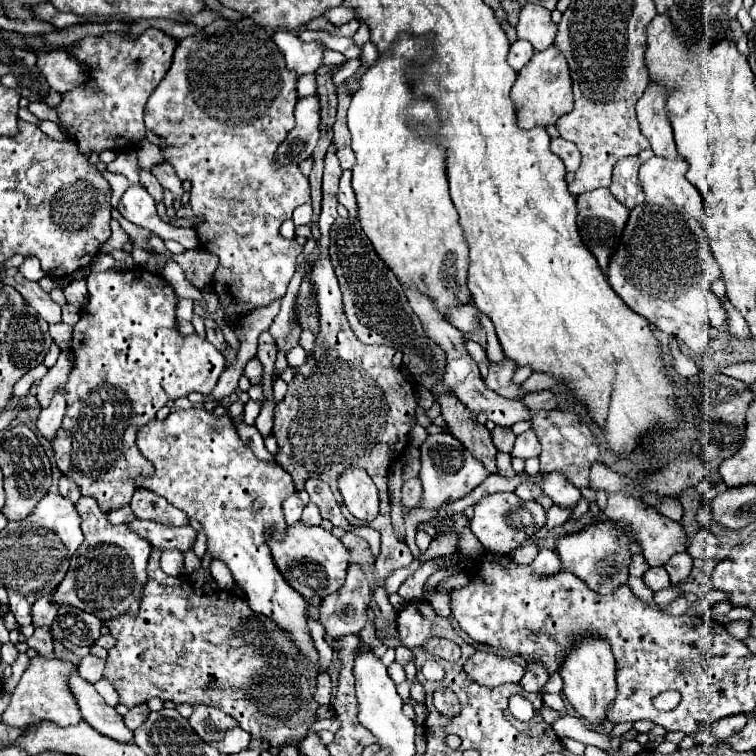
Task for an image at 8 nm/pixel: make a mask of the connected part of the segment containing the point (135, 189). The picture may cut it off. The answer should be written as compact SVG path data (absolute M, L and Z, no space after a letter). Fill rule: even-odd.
M138 183L138 185L130 185L124 193L124 197L120 199L118 211L134 225L140 225L152 233L156 233L160 239L172 239L182 243L186 249L196 249L200 247L198 235L194 229L178 229L176 225L166 225L160 221L160 217L156 215L156 203L152 199L152 195L148 195L148 191Z

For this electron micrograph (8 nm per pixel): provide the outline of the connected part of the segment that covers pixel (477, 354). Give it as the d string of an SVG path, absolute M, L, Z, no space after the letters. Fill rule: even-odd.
M466 340L465 347L475 361L479 363L486 359L488 361L488 367L490 367L491 362L488 360L484 349L478 343L471 340Z

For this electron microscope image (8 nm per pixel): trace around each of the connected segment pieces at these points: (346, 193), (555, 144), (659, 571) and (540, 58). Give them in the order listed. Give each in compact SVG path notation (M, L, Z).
M344 171L344 173L342 173L342 179L340 179L340 191L338 191L338 201L348 209L350 217L358 217L356 195L354 195L352 185L350 185L350 171Z
M556 137L556 139L552 139L550 149L552 149L552 153L556 153L564 161L566 171L576 171L576 167L580 165L580 151L574 143L570 143L562 137Z
M650 567L644 575L642 575L644 583L652 589L652 591L660 591L664 587L670 587L670 577L666 573L664 567Z
M552 45L544 51L536 51L530 63L518 73L518 81L512 87L512 97L518 107L518 123L528 129L534 125L552 125L558 117L572 111L574 99L572 99L572 79L570 69L566 63L564 53Z

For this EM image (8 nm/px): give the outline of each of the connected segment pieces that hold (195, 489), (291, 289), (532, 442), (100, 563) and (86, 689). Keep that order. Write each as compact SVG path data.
M192 407L192 409L184 409L184 411L174 411L174 413L170 413L164 421L158 421L158 419L152 419L150 423L146 423L144 427L140 427L140 431L136 433L136 445L138 445L138 451L154 465L154 475L138 475L138 477L134 477L134 485L138 487L138 489L150 489L150 491L154 491L156 495L162 495L166 501L170 501L174 507L178 507L178 509L182 509L190 519L196 519L200 525L202 525L202 529L204 529L204 533L206 533L206 549L208 549L208 553L212 555L212 559L218 559L218 561L222 561L224 565L228 565L228 569L230 569L230 573L232 573L232 577L236 579L236 585L238 587L242 587L244 589L244 593L246 593L246 601L248 601L248 605L252 607L252 611L254 613L262 613L262 615L266 615L266 617L272 617L272 621L274 623L278 623L284 631L288 631L290 635L292 635L292 639L296 639L296 643L298 643L298 647L300 647L300 651L304 651L304 655L308 655L308 659L310 659L310 663L314 665L314 667L318 667L318 671L320 671L320 665L318 665L318 653L316 653L316 649L314 649L314 643L312 643L312 639L310 639L310 635L308 635L308 625L306 625L306 617L308 617L308 611L306 611L306 603L304 603L304 597L300 595L300 593L296 593L296 591L292 591L292 587L288 587L288 583L284 581L284 577L280 575L280 571L276 571L276 565L272 563L272 555L270 555L270 551L268 551L268 545L266 545L266 539L264 539L264 531L266 529L270 529L270 527L274 527L274 529L278 529L278 533L276 533L276 537L280 539L282 537L282 533L284 533L284 527L286 527L286 521L284 521L284 515L282 515L282 501L288 497L288 495L292 495L294 493L294 481L292 481L292 477L278 465L278 463L266 463L266 461L260 461L242 441L240 441L240 437L238 437L238 433L236 433L236 429L234 429L234 425L232 425L232 421L228 419L228 417L216 417L212 411L206 411L204 407Z
M297 267L292 279L290 279L290 285L288 285L288 291L286 295L282 297L282 307L280 307L280 313L274 317L272 325L270 325L270 335L274 337L276 345L278 345L278 359L276 359L276 373L280 373L282 369L288 367L288 361L286 361L286 351L292 349L294 345L298 345L298 339L300 339L300 323L296 321L296 295L298 295L298 289L300 289L300 283L302 283L302 267Z
M526 431L522 435L516 437L514 449L510 453L512 457L520 457L520 459L530 459L530 457L538 457L540 455L540 441L534 435L534 431Z
M80 497L76 511L82 517L84 543L70 559L68 575L54 593L54 603L66 603L108 621L120 613L136 613L146 583L146 563L152 545L124 525L112 525L92 497Z
M76 667L72 669L72 675L68 679L68 687L80 707L82 719L88 721L96 731L100 731L102 735L110 735L112 739L134 741L134 733L128 731L128 727L124 725L124 721L116 713L116 709L104 703L104 699L94 689L94 685L78 675Z

